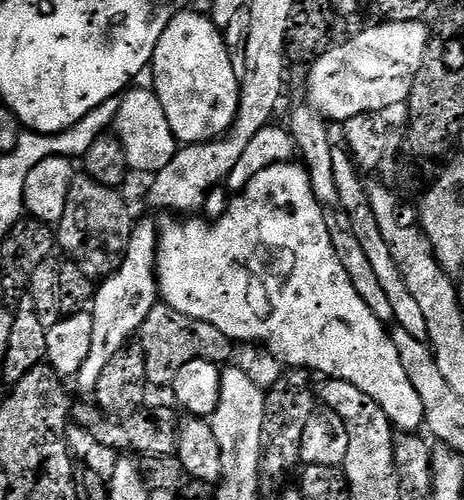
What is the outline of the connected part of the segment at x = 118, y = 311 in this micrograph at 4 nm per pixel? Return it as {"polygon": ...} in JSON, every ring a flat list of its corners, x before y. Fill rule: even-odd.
{"polygon":[[136,223,131,229,129,246,127,253,123,255,123,261,96,287,95,298,89,305,93,322,93,340,89,346,89,354,85,354,85,362,81,362,77,373,81,391,87,394,94,393,95,384,113,354,117,354,128,345,132,337,142,328,149,310,153,310,153,306,157,303,159,286,155,278,156,251,156,225]]}

